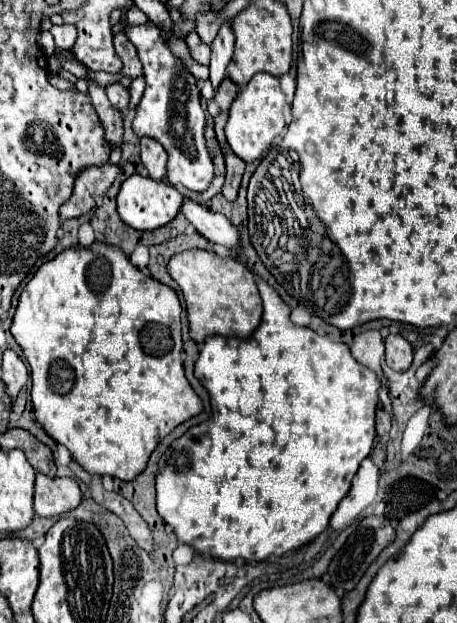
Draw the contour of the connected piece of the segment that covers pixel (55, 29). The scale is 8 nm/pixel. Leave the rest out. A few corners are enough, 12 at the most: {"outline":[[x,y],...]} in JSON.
{"outline":[[53,25],[57,49],[73,49],[77,31],[73,25]]}

